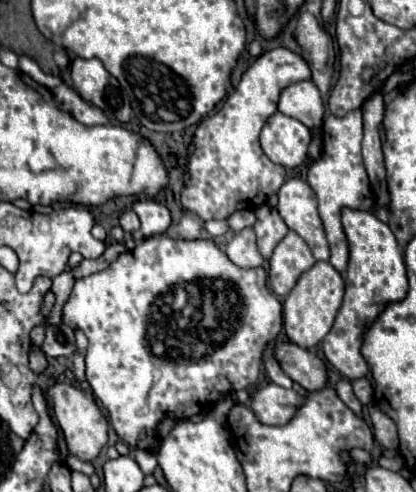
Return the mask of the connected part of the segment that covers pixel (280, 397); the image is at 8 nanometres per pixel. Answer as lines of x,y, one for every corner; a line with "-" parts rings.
268,384
252,396
250,408
262,424
282,426
294,416
300,402
302,402
302,398
294,390
286,390
282,386

